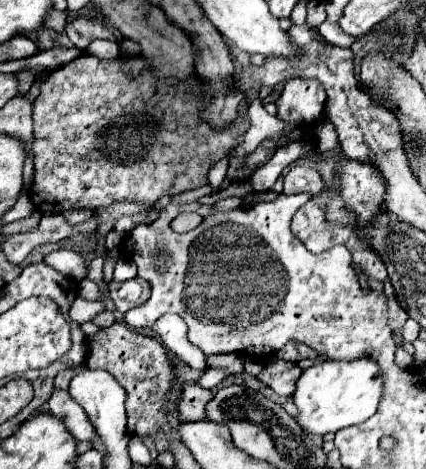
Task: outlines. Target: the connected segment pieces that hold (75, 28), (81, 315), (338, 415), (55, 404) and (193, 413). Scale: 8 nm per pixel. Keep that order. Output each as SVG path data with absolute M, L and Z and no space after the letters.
M82 16L82 18L78 18L78 20L74 20L74 22L70 22L68 26L66 26L66 34L68 34L68 38L72 40L72 44L78 48L78 50L86 50L88 48L88 44L92 42L92 40L96 40L96 38L102 38L102 40L116 40L114 38L114 34L106 28L106 26L102 26L102 22L94 22L94 18L88 18L88 16Z
M78 296L74 300L74 306L70 308L70 318L72 318L72 322L84 324L84 322L94 320L100 312L104 312L104 304L102 302L88 302L82 296Z
M360 358L354 362L318 362L312 368L304 370L296 382L294 404L298 414L294 420L308 434L326 434L338 432L340 428L360 424L368 420L380 402L382 396L382 374L374 360Z
M56 388L48 406L50 406L52 414L64 422L66 430L76 440L90 440L96 436L90 418L86 418L86 412L72 400L72 396L66 390Z
M186 382L182 386L182 396L178 400L180 418L206 418L206 402L214 394L210 390L200 388L196 382Z

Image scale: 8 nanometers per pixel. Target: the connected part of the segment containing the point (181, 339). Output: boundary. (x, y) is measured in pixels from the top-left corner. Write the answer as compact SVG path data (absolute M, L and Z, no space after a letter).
M166 314L158 322L154 322L152 332L162 340L162 344L176 358L184 360L192 368L206 370L206 356L202 354L202 350L198 350L194 344L188 342L188 338L186 338L186 324L180 318L178 320L170 320L170 318L178 318L178 316L176 314Z

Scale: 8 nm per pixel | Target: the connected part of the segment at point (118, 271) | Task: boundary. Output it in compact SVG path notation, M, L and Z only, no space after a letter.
M120 259L114 269L113 279L116 282L124 282L137 276L137 267L132 261Z

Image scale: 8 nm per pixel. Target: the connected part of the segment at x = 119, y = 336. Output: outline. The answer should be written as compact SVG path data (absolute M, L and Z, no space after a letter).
M114 322L110 328L98 330L92 338L88 338L90 354L86 360L88 368L110 372L118 384L126 390L126 414L128 414L128 432L132 436L148 436L156 434L162 424L168 420L164 402L168 400L172 368L166 358L164 346L150 336L134 332L134 328Z

